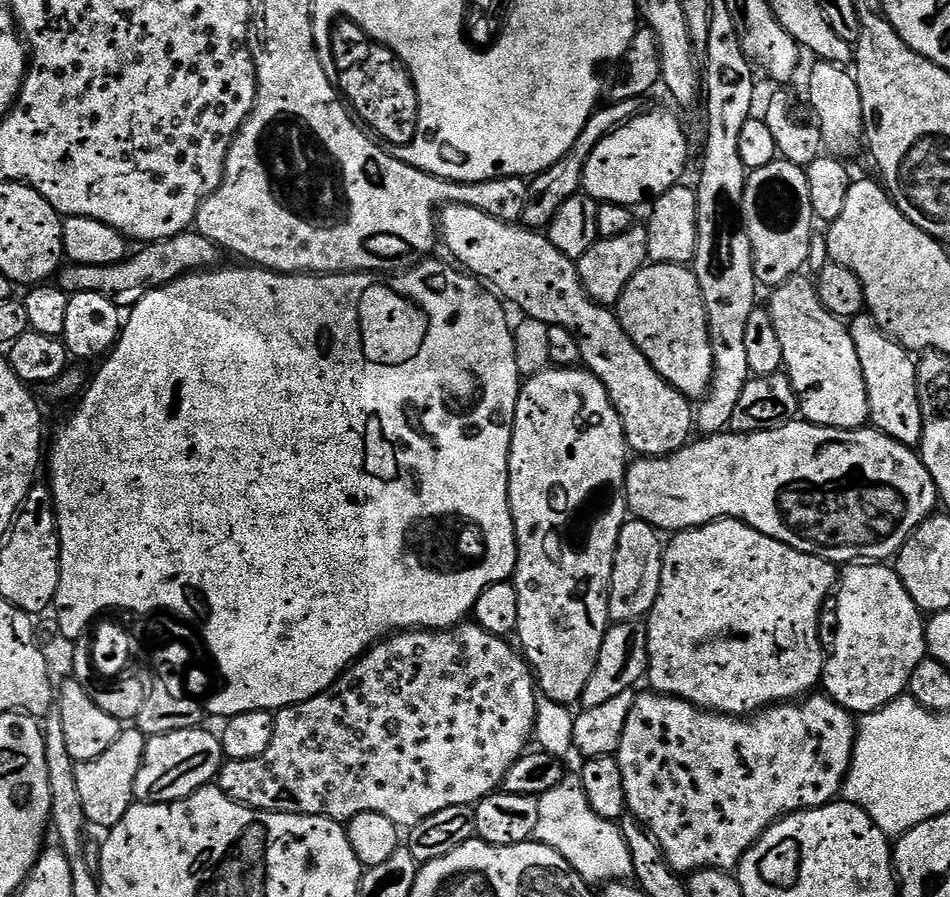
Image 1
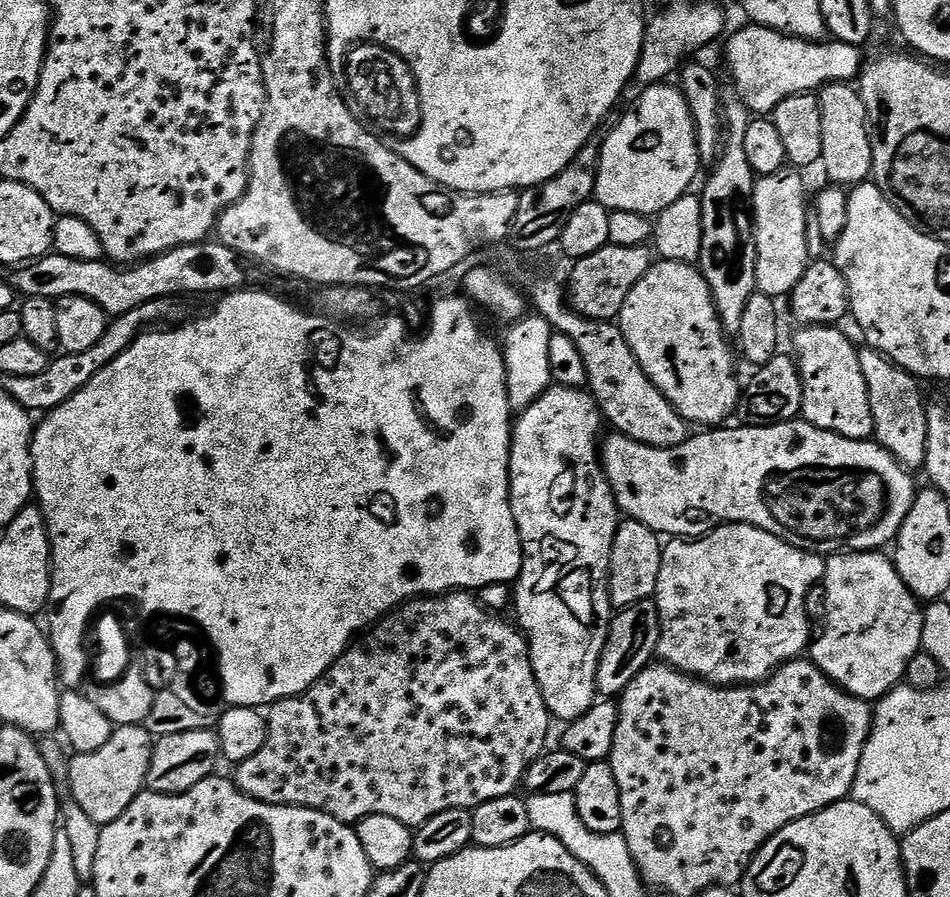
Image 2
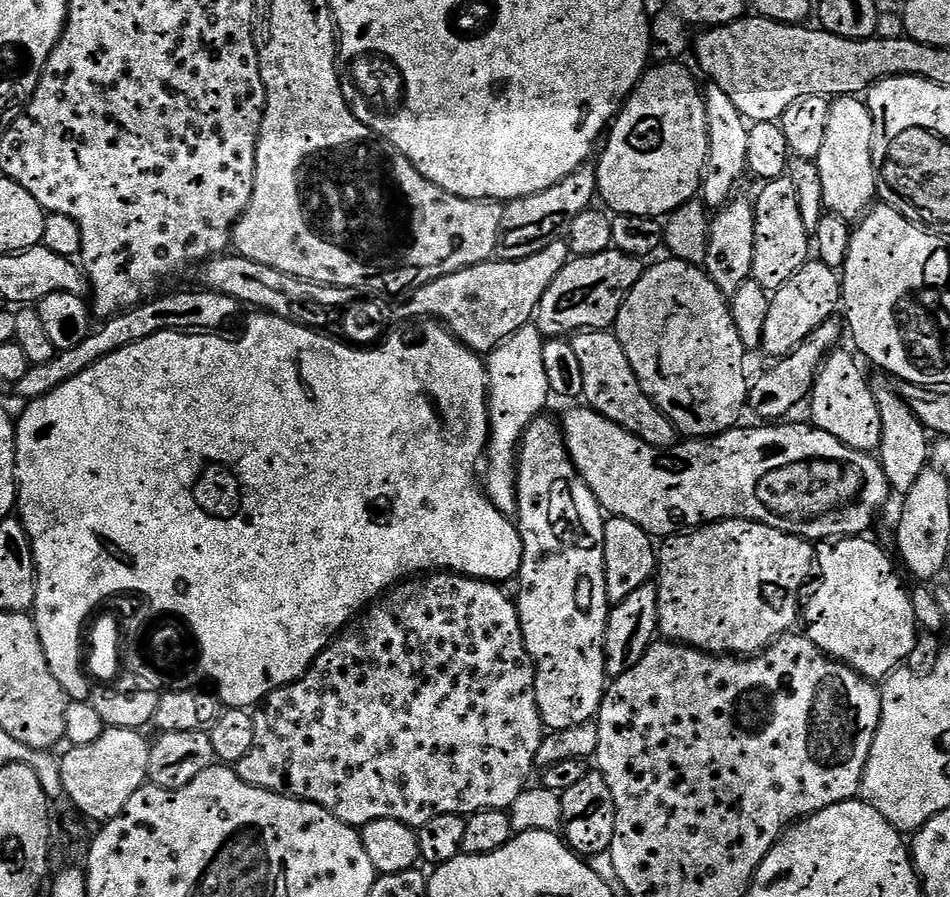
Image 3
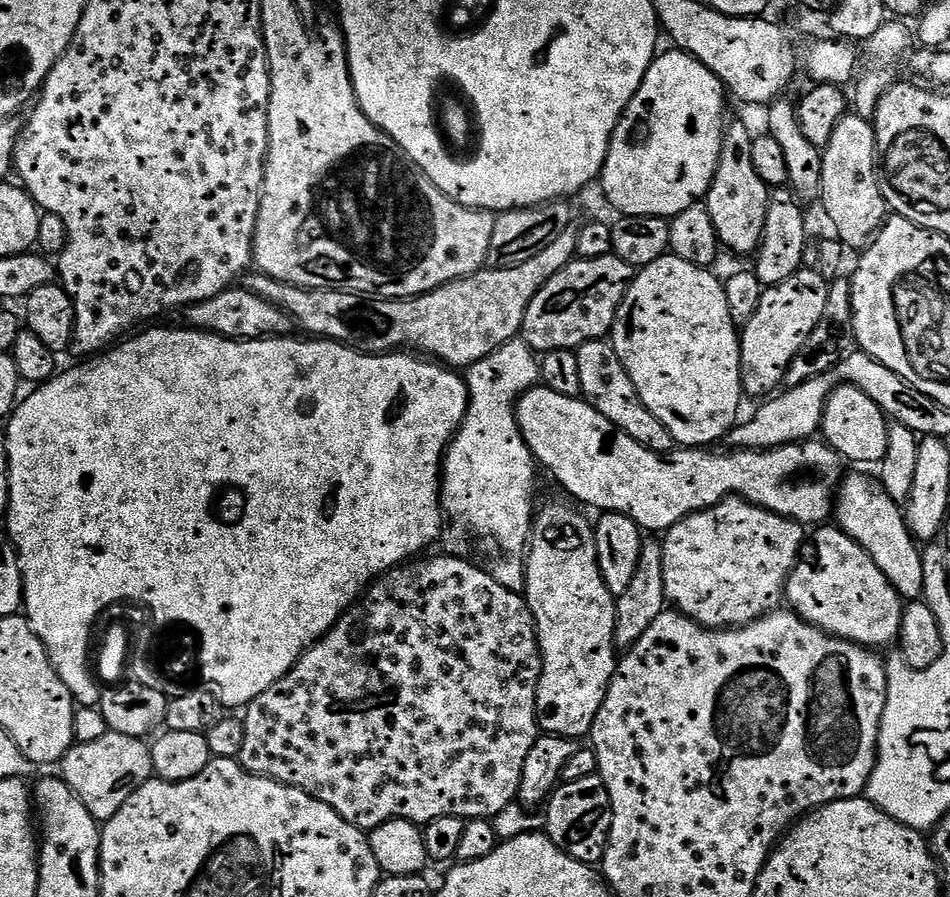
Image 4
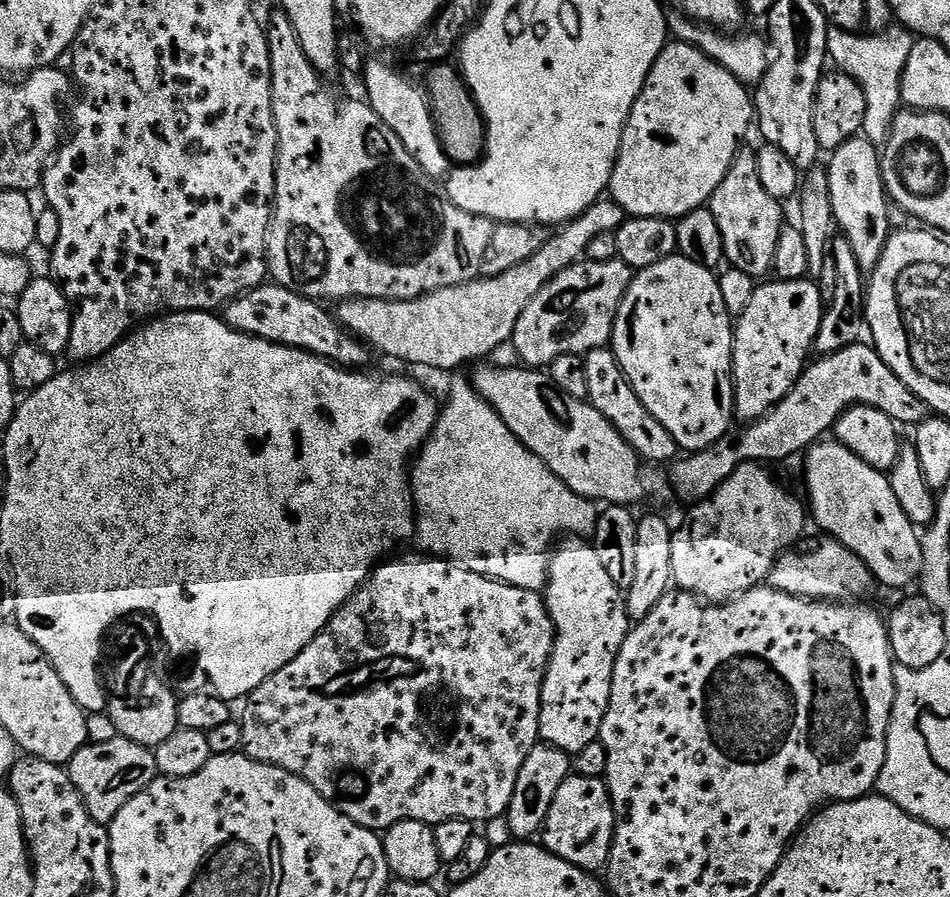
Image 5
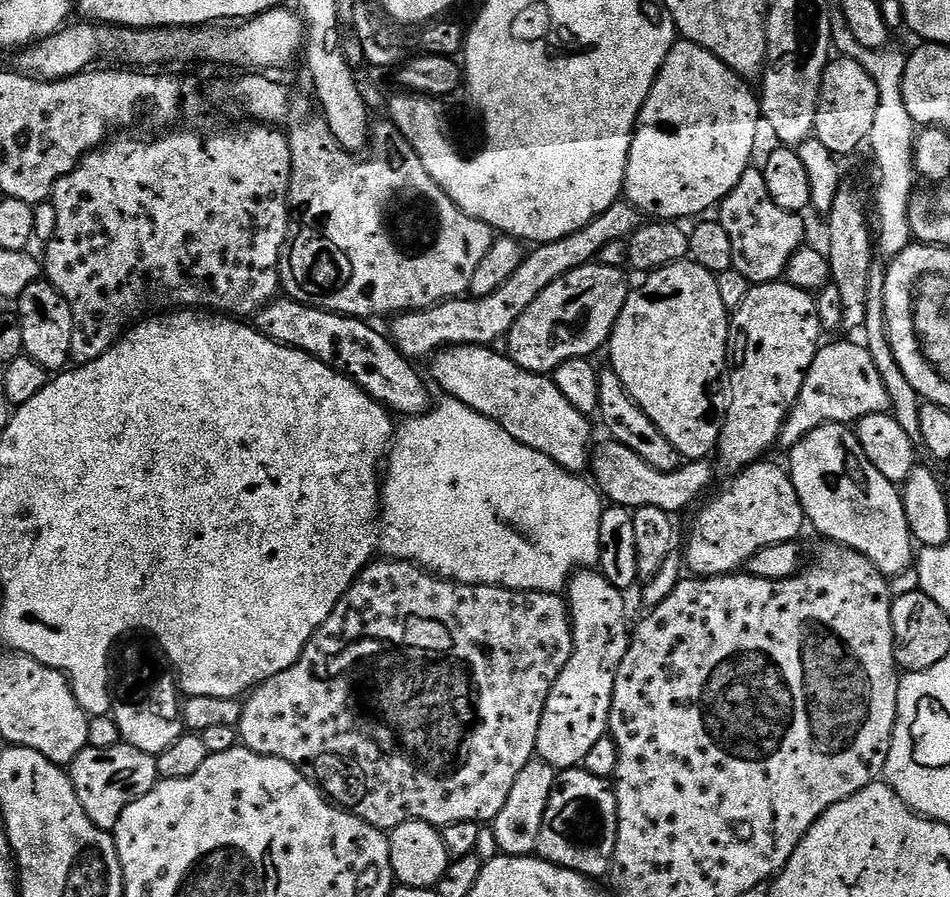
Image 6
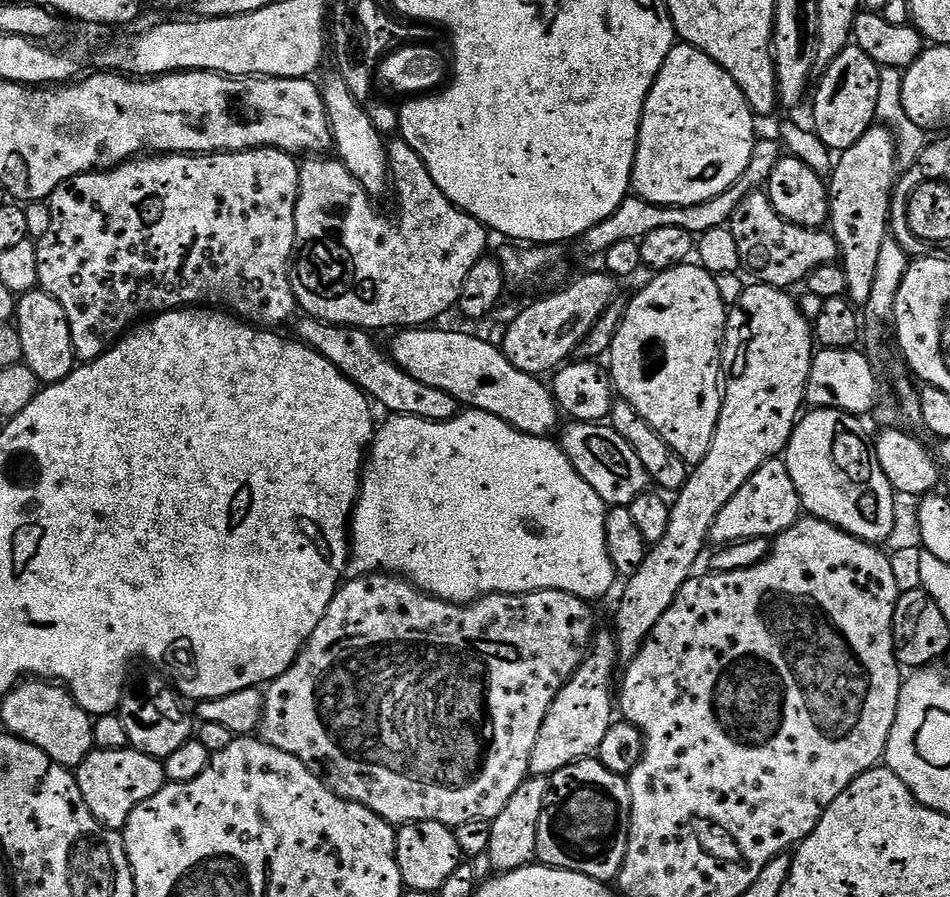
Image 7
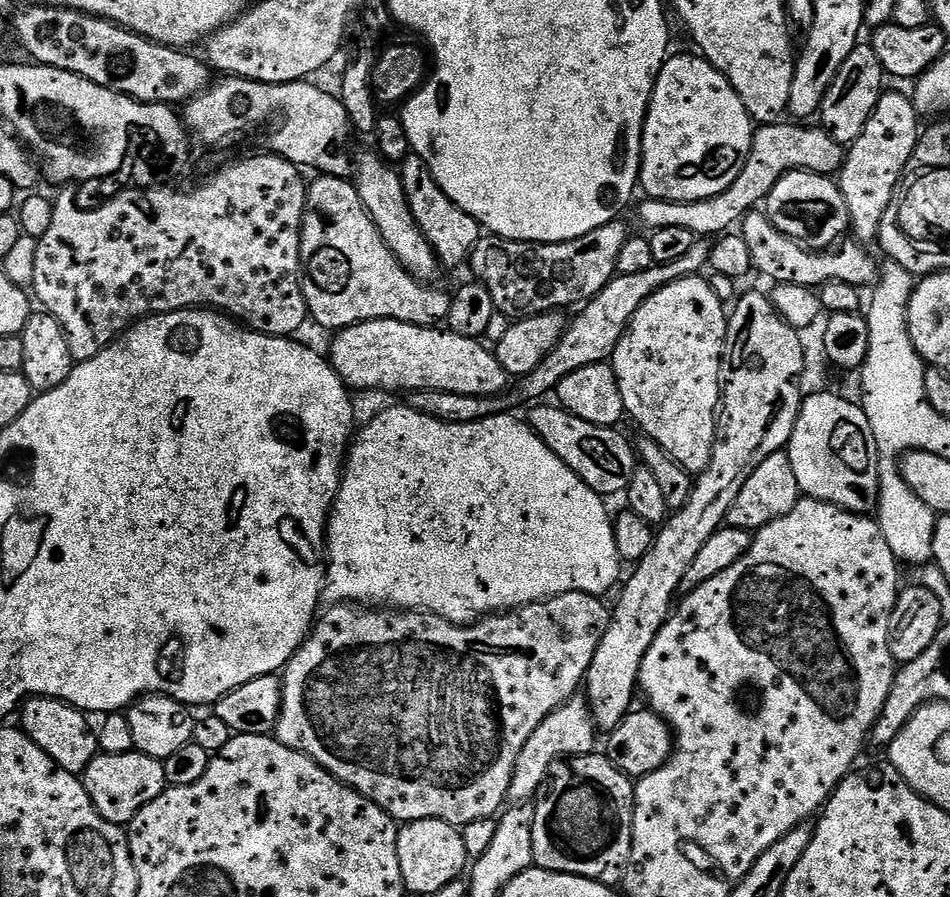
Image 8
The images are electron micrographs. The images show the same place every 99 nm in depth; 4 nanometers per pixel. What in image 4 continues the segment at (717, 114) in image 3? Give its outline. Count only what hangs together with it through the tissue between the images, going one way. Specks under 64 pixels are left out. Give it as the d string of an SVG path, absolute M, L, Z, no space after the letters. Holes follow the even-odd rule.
M732 123L727 125L724 133L722 154L720 155L720 165L712 179L712 185L706 197L706 207L710 214L710 222L714 222L714 230L718 234L721 245L727 251L729 248L730 251L737 252L740 256L749 255L748 257L760 251L760 243L766 230L766 214L768 213L768 205L770 203L768 184L762 182L762 178L758 178L758 169L754 166L753 139L754 132L751 132L746 125Z

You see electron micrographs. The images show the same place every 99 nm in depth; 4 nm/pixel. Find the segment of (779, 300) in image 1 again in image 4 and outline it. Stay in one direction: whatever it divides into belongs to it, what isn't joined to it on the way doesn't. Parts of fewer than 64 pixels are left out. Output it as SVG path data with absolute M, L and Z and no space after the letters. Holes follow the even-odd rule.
M842 384L832 391L828 400L824 411L822 436L828 447L833 448L837 456L845 461L853 460L856 464L879 466L888 453L889 423L884 411L870 398L866 398L860 388L852 384Z

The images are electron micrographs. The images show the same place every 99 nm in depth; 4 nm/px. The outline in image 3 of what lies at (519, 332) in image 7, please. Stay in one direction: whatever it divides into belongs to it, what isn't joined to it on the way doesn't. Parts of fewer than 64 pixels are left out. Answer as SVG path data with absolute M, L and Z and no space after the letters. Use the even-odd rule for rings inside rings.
M615 250L569 259L536 307L534 323L546 338L564 338L585 330L611 329L630 290L640 281L645 270L646 264L641 257Z

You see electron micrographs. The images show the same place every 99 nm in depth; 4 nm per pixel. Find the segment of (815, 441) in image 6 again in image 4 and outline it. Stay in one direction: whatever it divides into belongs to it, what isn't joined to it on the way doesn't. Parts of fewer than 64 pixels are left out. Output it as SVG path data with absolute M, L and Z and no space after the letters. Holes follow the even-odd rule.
M852 476L843 481L838 489L838 499L834 509L839 527L850 538L854 538L878 562L878 570L896 588L905 601L916 602L924 595L922 548L908 528L908 521L901 505L886 494L879 479L868 476Z

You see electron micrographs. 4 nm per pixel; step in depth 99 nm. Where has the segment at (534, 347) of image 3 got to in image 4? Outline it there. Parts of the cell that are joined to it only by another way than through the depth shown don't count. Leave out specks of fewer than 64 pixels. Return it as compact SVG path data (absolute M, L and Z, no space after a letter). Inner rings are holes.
M517 338L467 368L468 413L464 415L456 437L449 444L442 465L442 507L450 525L446 536L456 544L468 544L472 539L485 540L494 551L501 552L504 560L491 565L492 577L506 586L506 590L519 593L523 593L526 588L525 556L532 539L532 507L536 504L536 472L538 473L538 465L527 442L522 438L516 421L516 405L520 397L529 388L541 383L540 360L532 354L528 354L524 360L524 352L528 351L526 341Z

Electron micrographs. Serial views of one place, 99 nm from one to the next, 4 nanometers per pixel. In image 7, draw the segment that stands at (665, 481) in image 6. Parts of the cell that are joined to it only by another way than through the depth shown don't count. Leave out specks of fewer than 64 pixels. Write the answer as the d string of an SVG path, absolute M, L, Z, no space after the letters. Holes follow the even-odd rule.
M578 420L568 422L568 425L559 433L558 443L561 450L570 458L570 466L602 498L608 506L627 506L634 502L643 492L649 491L650 481L646 474L646 466L638 459L638 454L630 450L630 442L622 438L607 422L593 422Z

